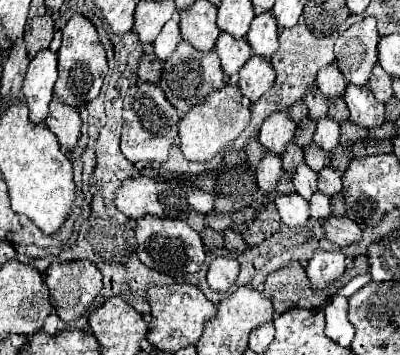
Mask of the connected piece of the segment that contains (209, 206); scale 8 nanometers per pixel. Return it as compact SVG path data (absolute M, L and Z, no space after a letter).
M196 187L188 193L188 203L202 215L214 213L214 195L210 195L206 191L200 191Z

